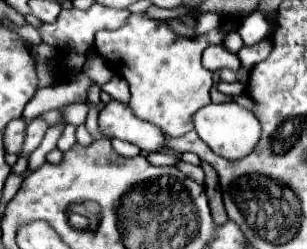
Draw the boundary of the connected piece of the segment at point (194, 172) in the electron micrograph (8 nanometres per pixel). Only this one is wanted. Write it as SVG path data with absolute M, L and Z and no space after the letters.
M178 161L176 163L176 169L182 171L184 175L196 179L198 183L204 183L204 173L202 173L202 167L196 167L196 165L190 165L190 163L184 163L184 161Z

